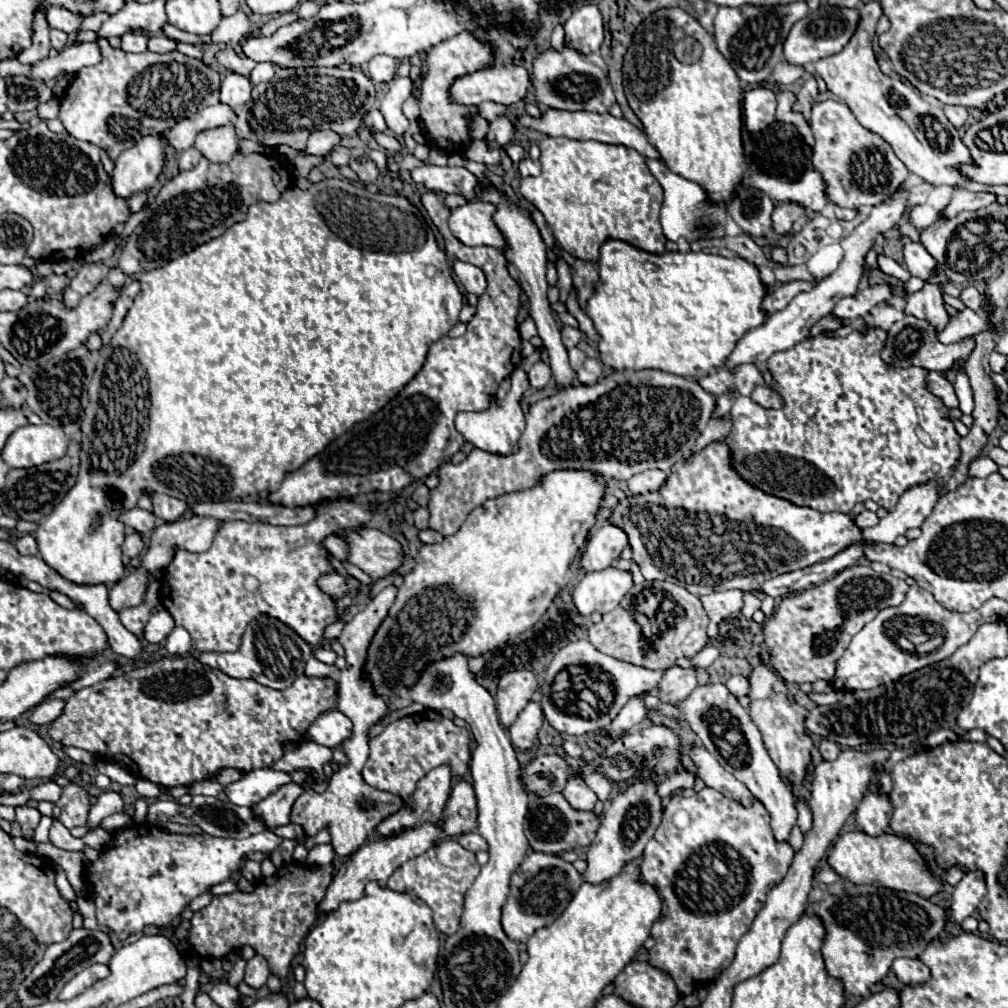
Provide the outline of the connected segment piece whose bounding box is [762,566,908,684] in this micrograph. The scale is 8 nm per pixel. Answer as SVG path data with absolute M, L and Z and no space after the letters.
M850 566L820 586L782 598L776 606L778 610L762 624L770 666L784 682L802 684L818 678L830 682L850 638L882 608L898 606L906 598L906 592L908 584L892 574L878 574L870 566Z

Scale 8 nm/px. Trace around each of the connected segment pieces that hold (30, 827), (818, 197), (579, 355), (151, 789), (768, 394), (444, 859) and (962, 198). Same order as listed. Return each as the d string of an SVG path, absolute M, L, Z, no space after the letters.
M16 806L16 822L22 826L22 836L24 838L32 838L34 836L34 828L40 822L40 812L38 808L30 808L30 806Z
M752 164L750 166L752 186L770 194L774 202L798 202L810 212L820 212L826 202L826 190L822 186L822 174L818 170L806 170L802 178L770 178L770 174L762 174L762 170Z
M570 348L570 350L568 350L568 360L570 360L572 370L576 372L578 368L582 368L582 364L584 364L584 360L586 360L586 354L584 354L582 350L578 350L578 348Z
M140 780L136 784L136 790L138 790L138 794L142 794L142 798L148 798L148 800L156 800L158 796L162 796L162 788L148 780Z
M756 386L752 390L750 398L754 402L758 402L760 406L766 406L766 408L778 408L778 406L782 406L782 400L778 398L778 394L774 394L774 390L770 390L768 386Z
M444 840L432 846L426 854L402 864L390 876L388 888L396 892L408 892L408 894L412 892L420 900L424 900L432 910L436 930L450 936L458 930L458 920L464 908L464 894L472 886L478 872L480 872L480 864L476 862L474 852L464 850L456 840Z
M956 190L948 202L948 206L942 210L942 218L954 218L956 214L964 210L978 210L986 208L996 200L994 194L984 194L984 192L970 192L970 190Z

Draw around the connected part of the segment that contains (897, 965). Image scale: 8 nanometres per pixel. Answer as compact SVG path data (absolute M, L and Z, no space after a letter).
M896 958L892 970L896 972L898 980L908 986L924 984L930 978L930 970L918 958Z

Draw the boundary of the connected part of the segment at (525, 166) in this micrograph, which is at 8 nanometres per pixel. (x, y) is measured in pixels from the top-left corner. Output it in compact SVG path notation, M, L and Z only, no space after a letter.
M524 158L524 160L518 164L518 170L520 170L520 176L522 178L538 176L538 174L540 174L540 162L538 162L538 160L532 160L532 158Z

